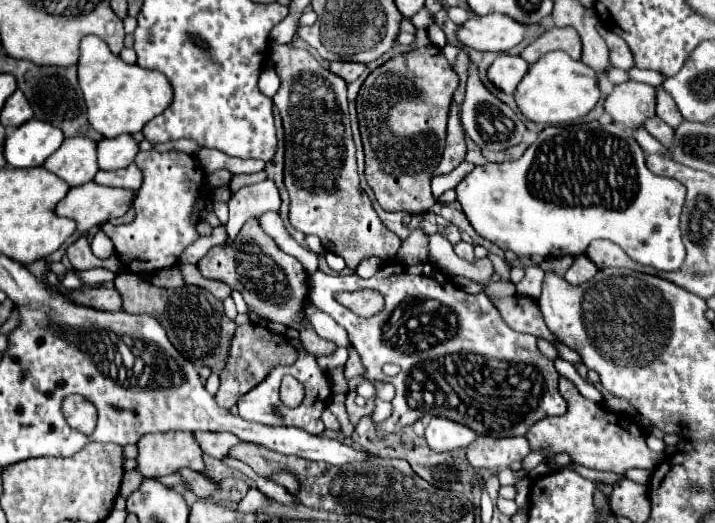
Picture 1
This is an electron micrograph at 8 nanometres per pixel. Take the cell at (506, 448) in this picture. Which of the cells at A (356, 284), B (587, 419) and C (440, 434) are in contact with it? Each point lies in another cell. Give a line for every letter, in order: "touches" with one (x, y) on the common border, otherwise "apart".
A: touches (501, 437)
B: touches (528, 442)
C: touches (471, 443)

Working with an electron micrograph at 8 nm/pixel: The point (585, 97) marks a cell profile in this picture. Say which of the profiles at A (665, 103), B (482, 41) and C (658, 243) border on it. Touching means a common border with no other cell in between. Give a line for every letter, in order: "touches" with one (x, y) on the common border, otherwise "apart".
A: apart
B: apart
C: touches (560, 123)

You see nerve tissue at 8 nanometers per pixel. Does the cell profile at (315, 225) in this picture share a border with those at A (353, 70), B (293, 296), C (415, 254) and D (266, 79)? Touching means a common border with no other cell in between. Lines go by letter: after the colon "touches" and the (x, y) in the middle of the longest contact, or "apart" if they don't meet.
A: touches (337, 76)
B: apart
C: touches (398, 249)
D: touches (279, 80)

